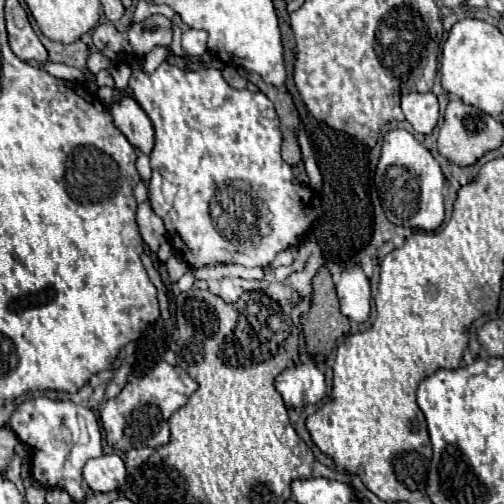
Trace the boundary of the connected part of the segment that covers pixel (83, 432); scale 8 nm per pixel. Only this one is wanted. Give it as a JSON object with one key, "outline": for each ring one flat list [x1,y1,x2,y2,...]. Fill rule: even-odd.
{"outline":[[29,397,19,403,11,415,9,427,17,437,33,449,31,475,43,487,61,487,75,501,85,499,81,487,81,469,87,459,101,457,101,433,97,417,91,409,73,401,51,401,47,397]]}

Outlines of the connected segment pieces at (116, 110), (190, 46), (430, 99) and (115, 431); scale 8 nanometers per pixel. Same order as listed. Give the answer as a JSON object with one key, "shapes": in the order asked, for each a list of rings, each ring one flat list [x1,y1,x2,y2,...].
{"shapes":[[[127,97,121,103,115,103,111,107,111,115,117,123,117,129,127,137,127,141,139,153,149,155,153,149,153,125,137,101]],[[187,29,183,33,183,51,187,55,203,55,207,51,207,33,197,29]],[[431,91,401,95,401,109,413,129,423,135,429,135,439,119,437,97]],[[159,361,155,369,151,369,145,377,129,381,115,399,109,399,105,403,99,417,107,443,119,451,165,445,169,441,167,419,187,403,195,389,197,383,179,365,171,367,165,361]]]}

